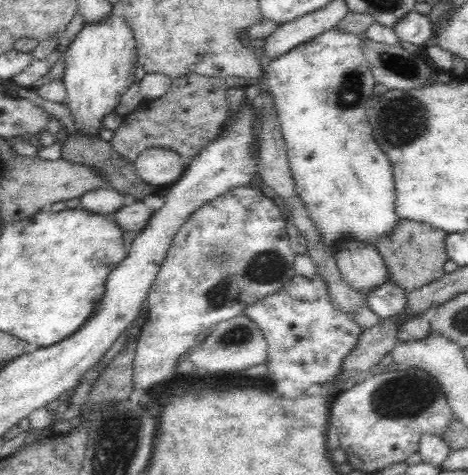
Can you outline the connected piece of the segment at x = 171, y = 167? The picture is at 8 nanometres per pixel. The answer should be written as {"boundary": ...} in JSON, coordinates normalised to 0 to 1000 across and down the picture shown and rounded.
{"boundary":[[[321,312],[295,324],[286,349],[295,373],[312,389],[342,398],[380,381],[400,352],[378,320],[348,312]]]}

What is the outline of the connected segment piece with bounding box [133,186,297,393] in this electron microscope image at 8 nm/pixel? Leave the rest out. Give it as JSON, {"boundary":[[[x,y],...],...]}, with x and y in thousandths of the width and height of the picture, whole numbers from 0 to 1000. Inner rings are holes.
{"boundary":[[[543,392],[515,394],[494,400],[491,406],[479,408],[470,419],[464,419],[457,427],[440,429],[429,442],[423,442],[406,461],[397,463],[385,491],[376,497],[370,514],[363,522],[346,560],[342,573],[333,577],[333,589],[316,615],[314,638],[316,653],[308,665],[308,686],[303,691],[303,703],[299,703],[293,716],[293,739],[286,754],[286,817],[293,827],[301,827],[308,821],[321,821],[329,813],[346,802],[355,802],[368,794],[374,785],[374,775],[380,766],[380,758],[415,728],[415,718],[434,709],[440,701],[451,697],[457,686],[509,667],[515,657],[521,655],[526,644],[536,638],[549,636],[560,627],[571,627],[577,619],[590,619],[594,611],[603,611],[611,598],[624,598],[620,589],[632,581],[630,571],[630,535],[620,522],[620,501],[611,491],[611,476],[607,463],[600,457],[598,444],[588,434],[588,423],[568,417],[556,398],[547,398]]]}

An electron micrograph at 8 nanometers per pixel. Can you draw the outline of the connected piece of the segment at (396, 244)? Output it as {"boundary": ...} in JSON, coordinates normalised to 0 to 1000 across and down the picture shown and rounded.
{"boundary":[[[850,461],[842,484],[821,501],[803,505],[797,518],[818,543],[827,587],[842,592],[870,613],[893,608],[944,585],[953,573],[944,566],[955,549],[949,533],[949,486],[904,467],[885,467],[872,461]]]}

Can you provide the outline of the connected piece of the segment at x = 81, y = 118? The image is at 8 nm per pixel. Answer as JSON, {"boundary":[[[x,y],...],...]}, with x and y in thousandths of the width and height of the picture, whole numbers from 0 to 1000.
{"boundary":[[[252,15],[212,44],[182,48],[141,95],[130,114],[130,162],[143,194],[135,217],[150,227],[156,251],[162,253],[165,278],[207,284],[218,272],[216,248],[244,232],[256,206],[288,175],[291,118],[286,65],[269,48]]]}

